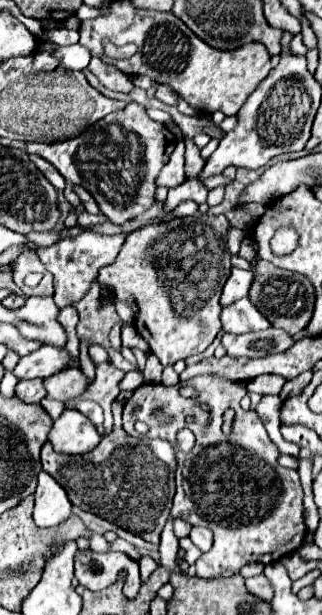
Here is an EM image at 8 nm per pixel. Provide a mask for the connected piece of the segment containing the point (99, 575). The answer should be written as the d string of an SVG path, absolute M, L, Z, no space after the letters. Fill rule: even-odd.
M90 548L78 550L74 556L76 566L76 580L86 590L104 590L112 586L120 574L126 574L124 584L124 596L134 598L142 586L140 580L140 566L136 560L132 560L124 552L110 552L110 554L98 554Z

